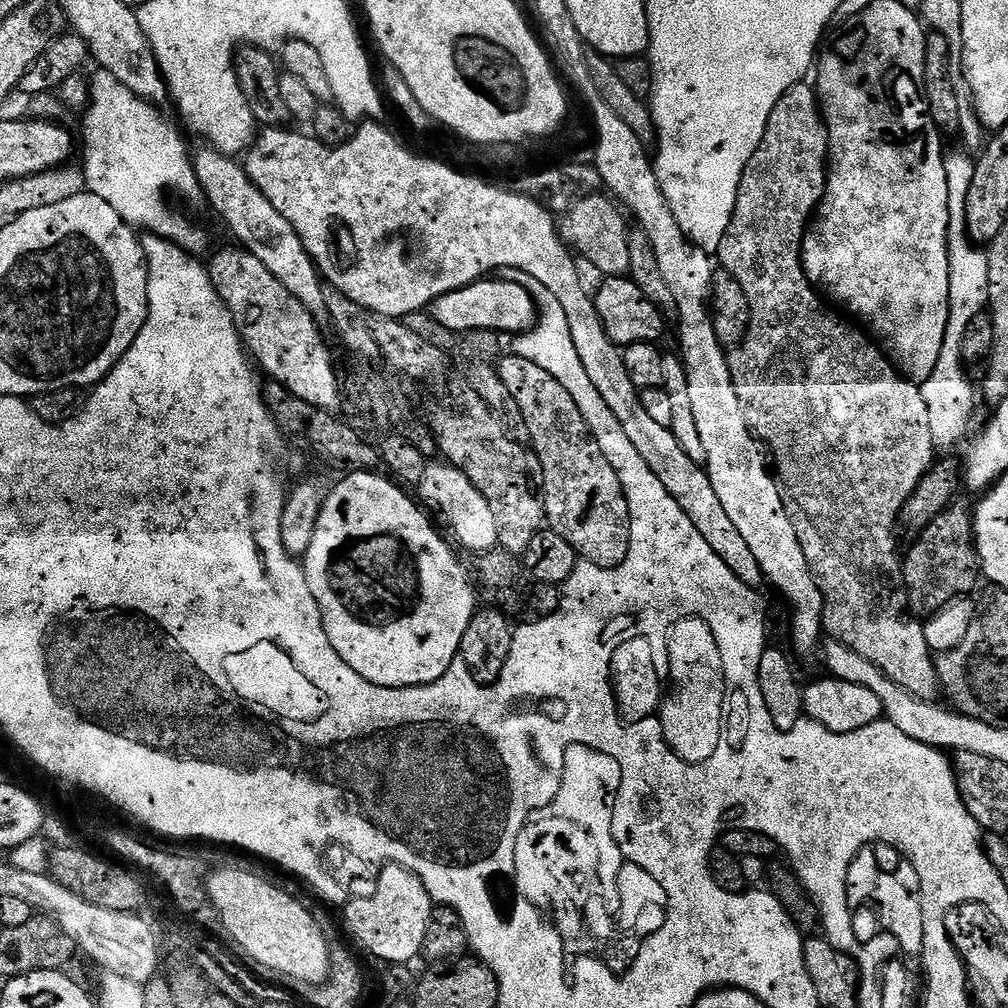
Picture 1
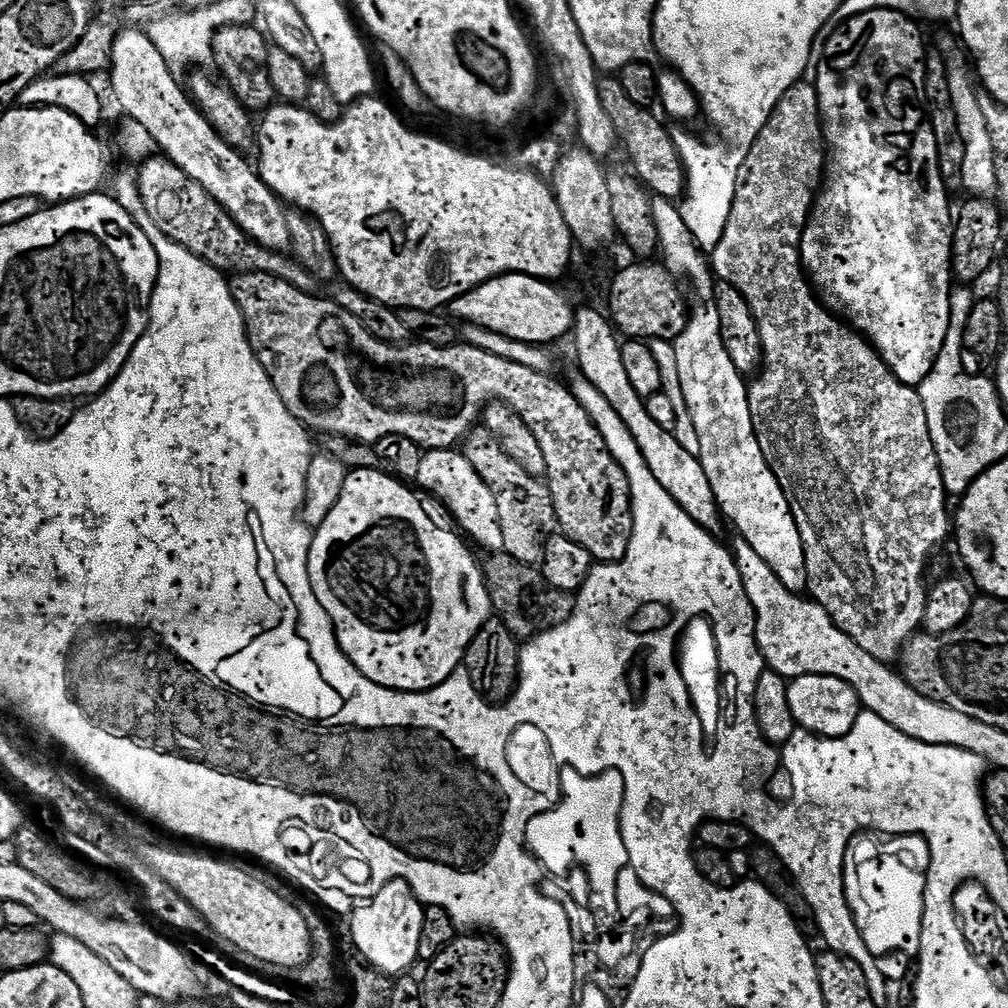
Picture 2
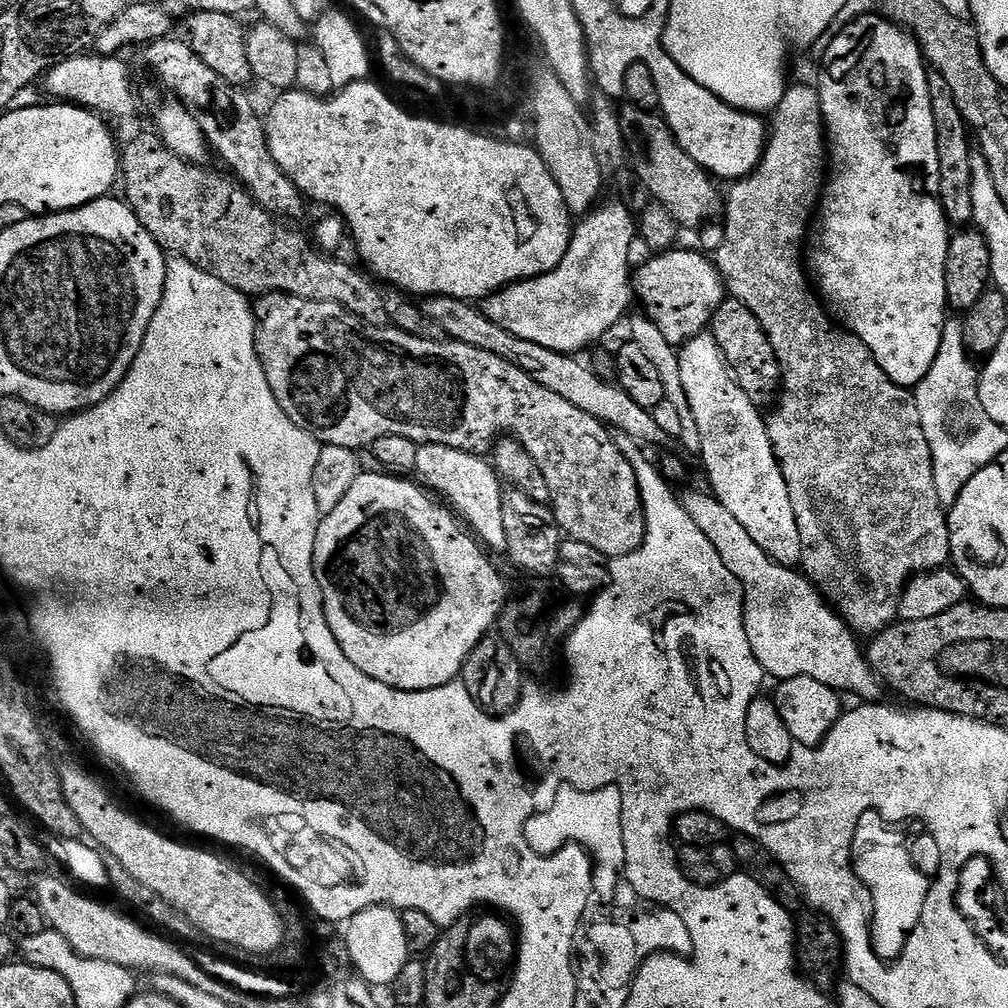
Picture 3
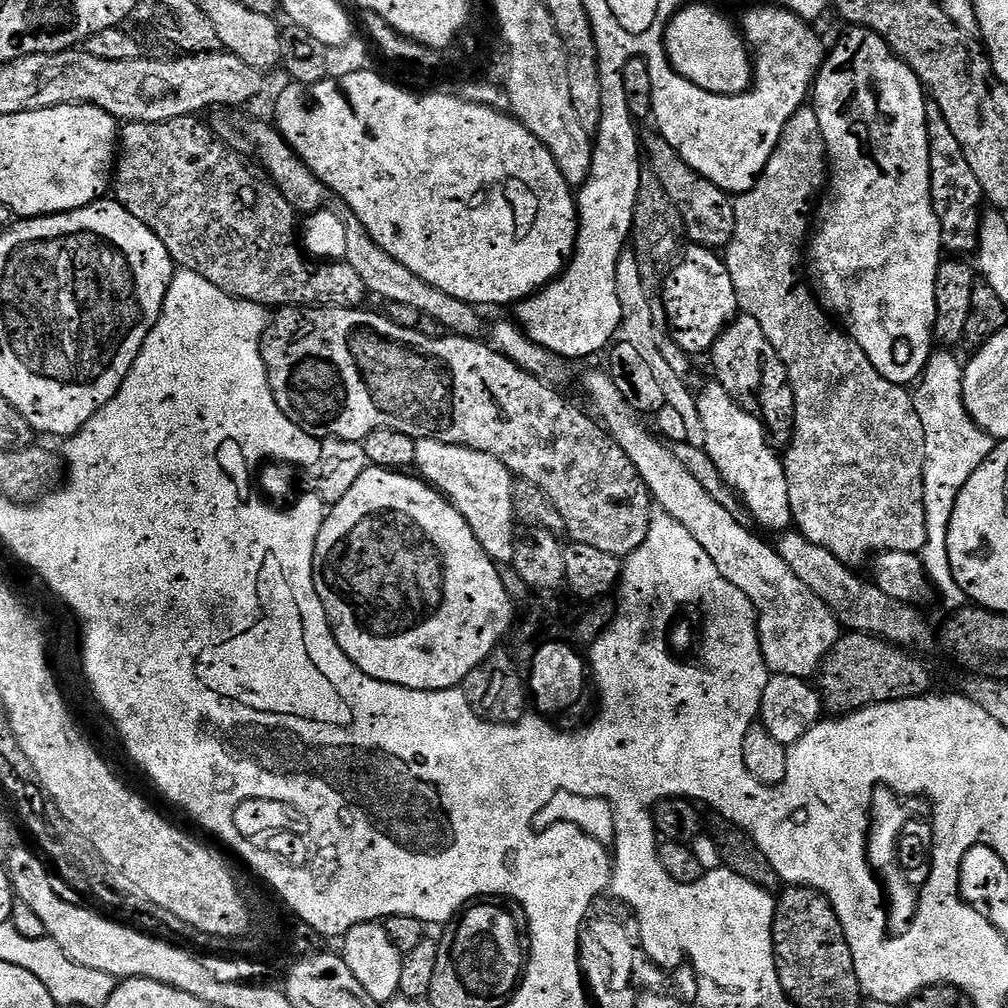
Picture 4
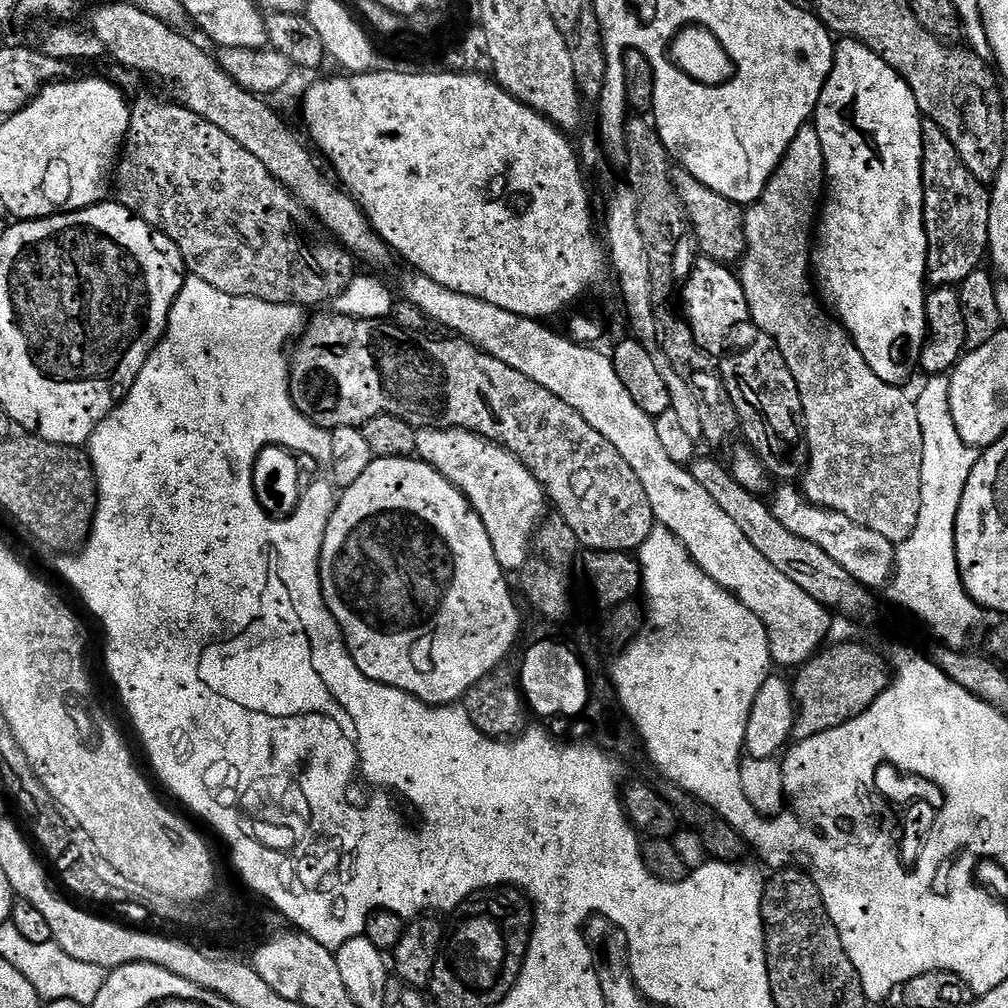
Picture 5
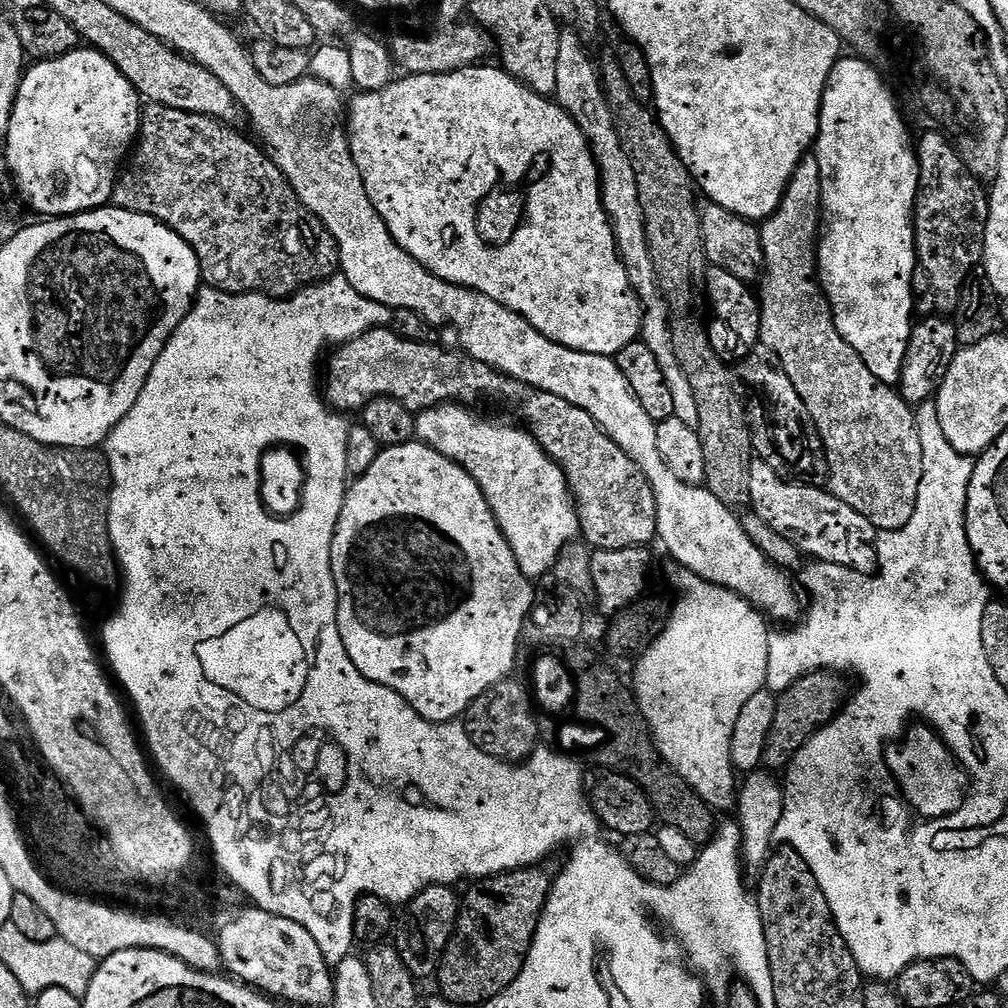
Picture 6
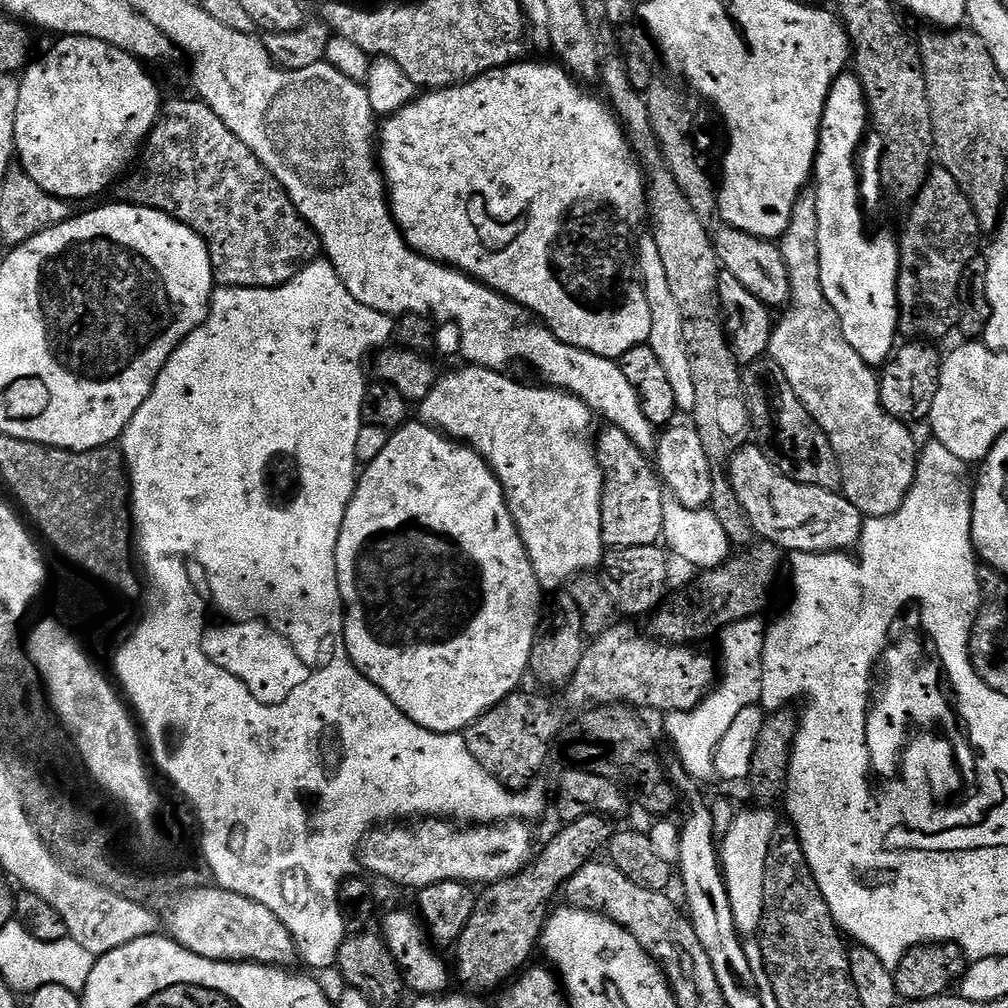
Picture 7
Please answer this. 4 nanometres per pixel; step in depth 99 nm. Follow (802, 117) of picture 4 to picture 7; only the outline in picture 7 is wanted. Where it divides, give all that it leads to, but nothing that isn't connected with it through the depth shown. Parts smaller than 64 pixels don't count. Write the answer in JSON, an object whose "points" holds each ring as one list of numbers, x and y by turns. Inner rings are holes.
{"points":[[805,190,800,193,792,208,790,226,786,226,778,243,782,258,786,262,786,270,790,274,790,298,782,312,784,317,775,321,767,355,775,364,782,366,786,382,790,382,794,394,798,394,814,422,818,422,818,426,826,434,836,455,836,465,840,467,840,488,843,496,865,518,889,516,899,512,904,499,908,497,908,491,916,482,918,443,916,444,911,430,908,429,911,427,905,421,896,420,886,414,880,401,880,381,873,365,867,364,858,354,858,350,854,350,854,346,846,342,838,314,834,306,826,302,826,294,822,294,818,266,818,202,815,191]]}

